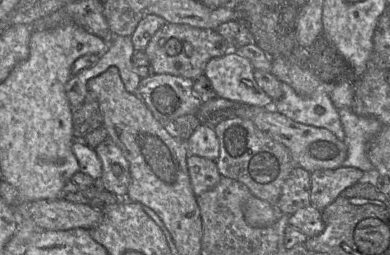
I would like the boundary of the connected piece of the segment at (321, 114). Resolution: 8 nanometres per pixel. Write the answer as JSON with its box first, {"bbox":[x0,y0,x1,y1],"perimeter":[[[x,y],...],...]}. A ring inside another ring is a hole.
{"bbox":[273,82,345,141],"perimeter":[[[282,82],[282,97],[274,101],[273,108],[295,122],[325,128],[339,140],[344,141],[345,133],[334,106],[329,88],[321,87],[308,97],[298,95],[288,84]]]}

